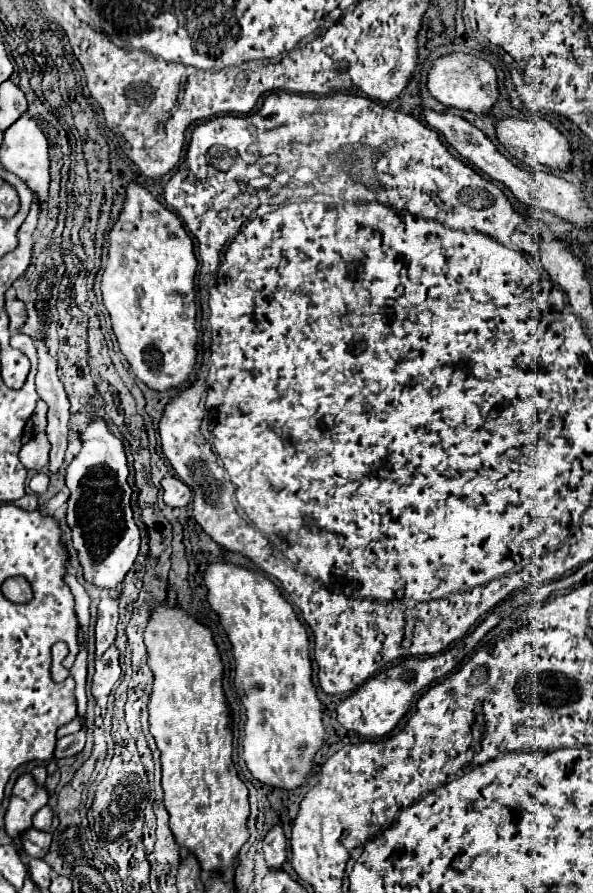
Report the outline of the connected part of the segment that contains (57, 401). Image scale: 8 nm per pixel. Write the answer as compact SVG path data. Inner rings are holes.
M36 338L38 350L38 374L36 374L36 390L38 396L48 404L48 426L46 436L52 444L50 450L50 472L56 474L64 462L66 452L66 436L68 436L68 398L64 392L64 384L60 382L56 358L48 352L48 346L42 338Z

